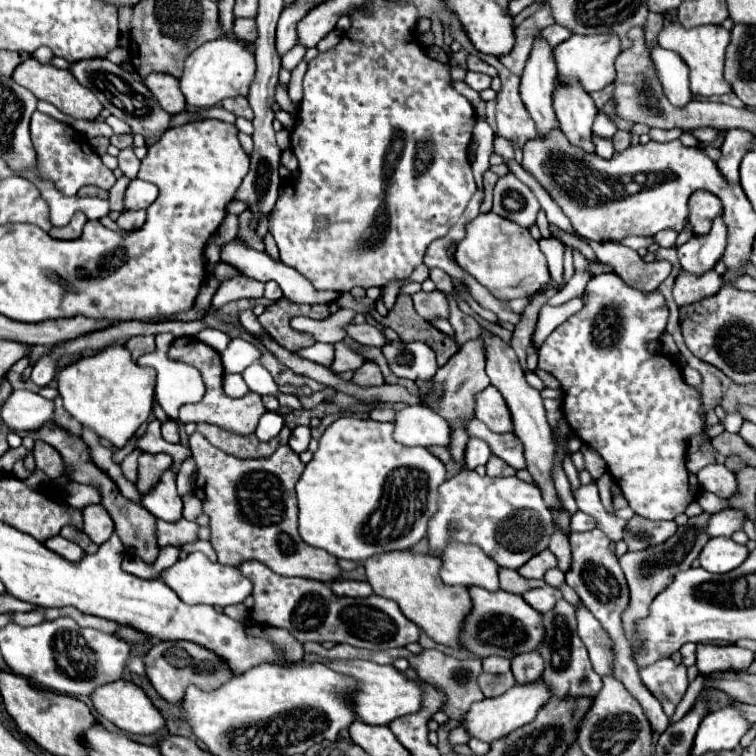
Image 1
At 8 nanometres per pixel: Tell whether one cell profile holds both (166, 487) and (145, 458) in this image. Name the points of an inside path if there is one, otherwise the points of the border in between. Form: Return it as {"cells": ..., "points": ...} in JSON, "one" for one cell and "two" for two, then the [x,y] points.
{"cells":"two","points":[[141,494],[153,489],[154,485],[160,480],[162,473],[166,469],[173,467]]}

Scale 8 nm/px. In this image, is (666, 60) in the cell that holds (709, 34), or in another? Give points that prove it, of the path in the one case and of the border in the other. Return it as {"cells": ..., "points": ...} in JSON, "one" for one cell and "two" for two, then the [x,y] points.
{"cells":"two","points":[[658,46],[673,51],[674,53],[677,53],[684,60],[684,63],[688,65],[689,88],[690,91],[693,93],[693,96]]}

